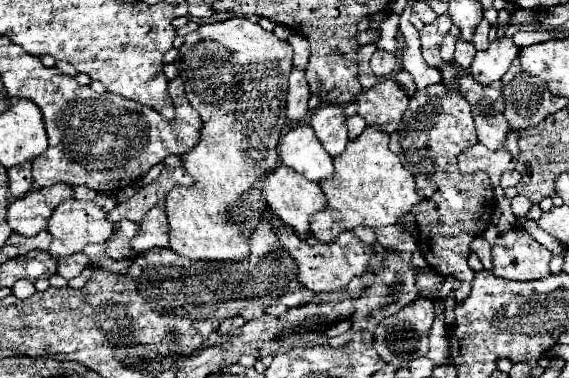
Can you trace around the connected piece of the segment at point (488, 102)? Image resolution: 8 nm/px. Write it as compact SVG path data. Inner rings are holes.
M464 74L458 84L460 94L472 106L478 142L490 150L498 150L500 146L504 146L510 134L510 126L504 118L506 102L502 102L502 82L482 86L472 78L472 74Z

